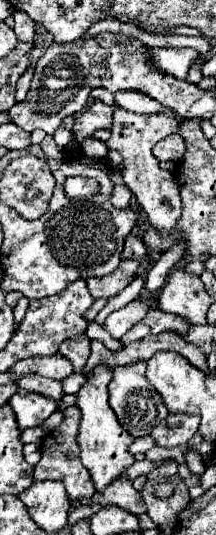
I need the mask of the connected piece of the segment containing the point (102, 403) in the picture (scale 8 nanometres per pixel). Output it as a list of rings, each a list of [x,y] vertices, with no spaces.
[[[99,365],[93,369],[93,377],[87,379],[87,383],[77,393],[77,407],[81,409],[81,427],[77,435],[77,443],[81,449],[81,463],[87,467],[87,471],[93,477],[97,493],[103,493],[105,487],[119,479],[127,467],[135,463],[135,457],[129,453],[129,443],[133,437],[119,425],[113,409],[109,407],[109,391],[107,385],[111,381],[113,373],[111,369]]]

